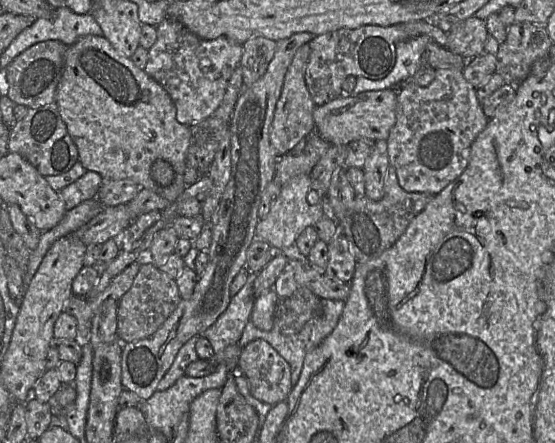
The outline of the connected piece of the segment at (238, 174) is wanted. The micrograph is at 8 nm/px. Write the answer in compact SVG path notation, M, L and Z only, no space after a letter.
M300 32L276 41L276 50L265 74L249 86L244 86L236 101L230 120L231 171L219 205L213 214L209 226L212 232L208 249L208 263L197 281L194 292L189 299L181 299L177 308L166 319L162 326L149 338L129 343L122 343L121 382L125 389L133 392L141 401L149 399L156 391L163 376L171 367L180 348L193 336L202 335L228 307L231 295L230 286L238 272L246 264L246 252L256 236L256 226L260 220L258 209L266 186L275 175L276 156L270 144L270 127L276 103L281 95L284 77L297 50L309 43L314 36L308 32Z

